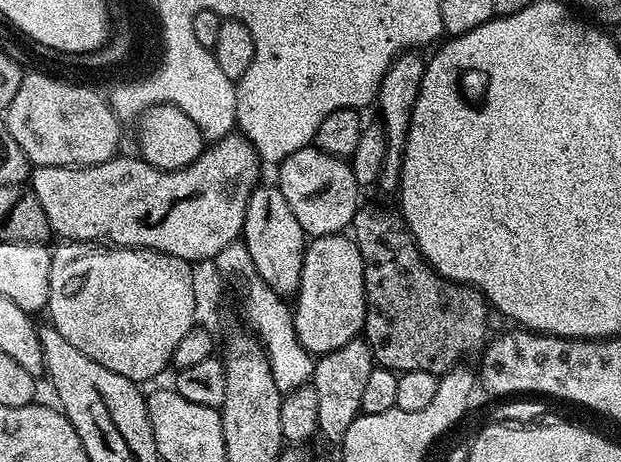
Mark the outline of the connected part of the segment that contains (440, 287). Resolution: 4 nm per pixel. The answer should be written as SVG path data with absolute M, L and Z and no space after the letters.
M363 205L351 222L350 230L359 247L365 273L367 312L361 335L371 348L372 357L378 366L387 367L396 373L424 371L438 377L456 366L466 351L478 352L484 346L488 338L489 304L476 287L465 287L461 283L450 283L441 278L423 259L402 214L392 211L378 211L375 207Z

